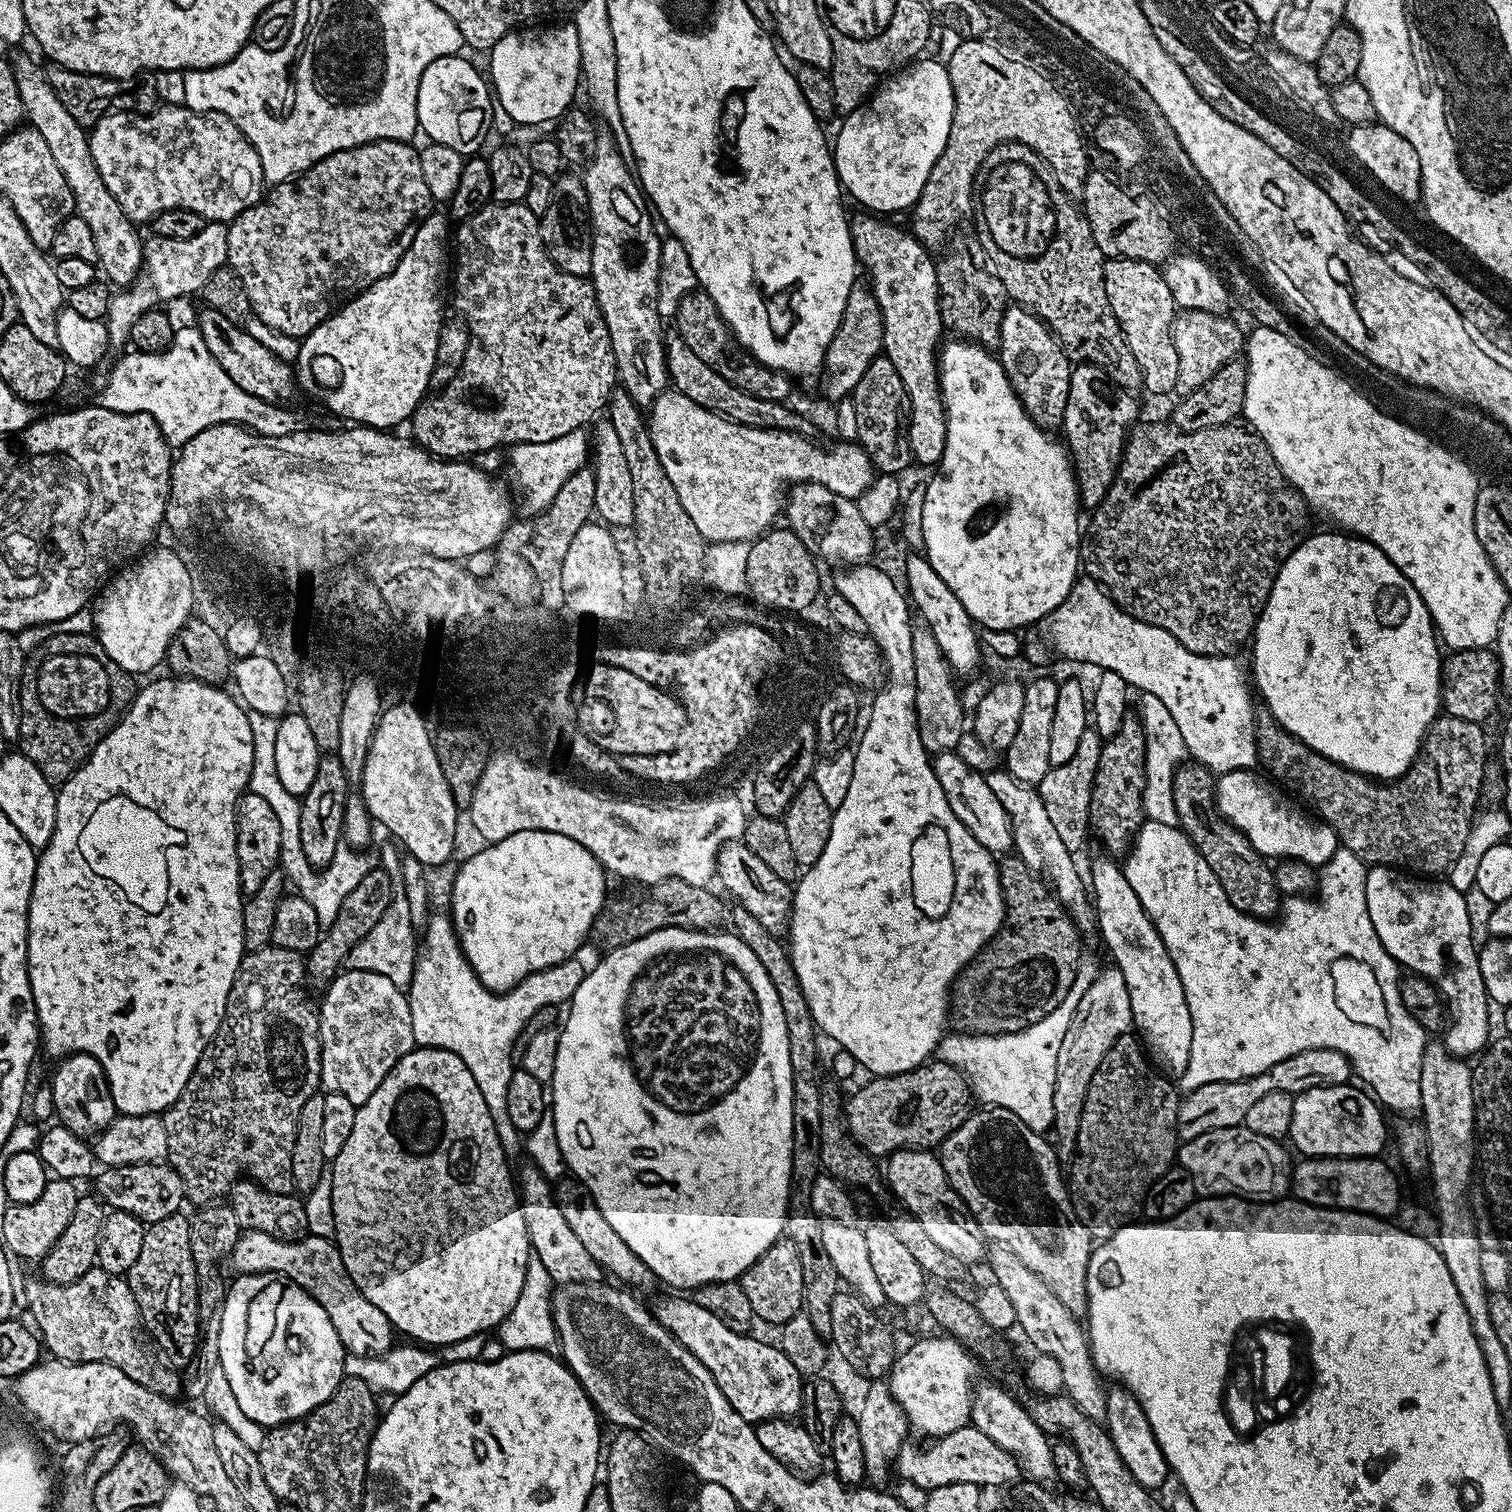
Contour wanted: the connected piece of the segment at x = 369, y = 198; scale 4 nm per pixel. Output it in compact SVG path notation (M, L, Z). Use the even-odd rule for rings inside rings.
M374 140L371 144L360 144L356 148L347 148L341 152L330 154L319 160L314 166L310 166L299 176L291 180L282 180L275 185L276 188L267 197L266 202L255 204L248 208L235 220L227 225L228 230L228 263L242 278L242 286L246 286L246 294L252 303L252 316L260 319L266 326L276 332L297 338L303 338L311 334L323 320L327 320L333 312L348 303L354 296L360 295L365 288L378 282L383 276L388 276L396 268L406 254L406 250L414 242L414 234L418 234L418 226L433 211L434 201L422 178L422 162L420 153L411 143L402 140Z

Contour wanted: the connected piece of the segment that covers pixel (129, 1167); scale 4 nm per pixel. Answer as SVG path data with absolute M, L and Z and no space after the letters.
M125 1163L122 1166L101 1167L95 1173L95 1195L101 1204L114 1212L129 1212L134 1218L144 1221L145 1225L162 1222L162 1218L170 1218L181 1211L186 1201L184 1180L171 1163L137 1164Z

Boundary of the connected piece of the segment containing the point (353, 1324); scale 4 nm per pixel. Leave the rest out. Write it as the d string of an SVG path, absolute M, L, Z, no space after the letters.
M245 1231L240 1241L232 1247L230 1263L237 1268L235 1270L237 1273L274 1272L306 1289L319 1302L322 1310L330 1314L330 1322L334 1322L334 1330L338 1330L338 1338L344 1343L345 1353L367 1357L369 1354L385 1354L394 1348L392 1343L394 1329L391 1322L386 1318L386 1314L382 1314L382 1310L378 1310L378 1306L374 1306L374 1302L370 1302L360 1293L331 1239L308 1234L299 1240L279 1240L270 1234Z

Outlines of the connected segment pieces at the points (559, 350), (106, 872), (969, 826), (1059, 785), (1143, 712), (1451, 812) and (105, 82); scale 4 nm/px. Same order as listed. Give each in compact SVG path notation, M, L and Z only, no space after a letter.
M489 202L463 221L454 232L454 260L456 256L456 308L468 326L468 349L462 362L462 370L446 385L435 393L436 397L427 403L421 402L410 417L415 443L437 458L468 458L471 452L488 452L499 444L513 446L522 443L550 442L562 435L584 428L597 419L596 411L607 405L613 388L617 387L616 359L612 353L612 343L600 303L596 297L596 288L591 279L574 274L566 274L548 257L540 237L540 221L522 202L519 204L498 204Z
M167 678L168 680L156 680L148 684L144 689L133 695L132 703L128 705L120 724L112 724L107 734L98 742L98 746L88 756L88 761L72 775L68 781L59 785L56 794L56 821L54 822L54 834L50 842L39 853L36 861L36 877L32 887L32 897L28 907L28 977L32 987L32 997L36 1007L36 1023L40 1025L42 1048L55 1058L67 1058L73 1054L92 1056L104 1068L108 1075L108 1085L114 1098L114 1106L117 1113L125 1116L151 1116L163 1113L172 1107L172 1103L179 1098L182 1090L188 1085L188 1079L194 1075L196 1064L204 1048L213 1040L220 1024L224 1021L224 1011L228 1005L228 995L232 984L236 980L236 973L240 971L240 961L246 955L244 935L242 934L242 910L245 897L240 890L240 875L238 874L238 854L236 853L236 805L240 803L242 793L247 789L248 779L254 766L254 738L251 736L251 724L248 721L249 713L235 699L231 700L220 686L203 684L197 680L187 678Z
M956 750L941 752L934 760L936 777L946 794L946 802L950 802L950 810L954 810L962 826L966 826L966 830L970 830L970 834L974 834L974 838L978 838L978 842L986 846L989 852L1007 853L1011 849L1008 847L1011 846L1014 835L1012 822L1006 810L1002 810L1002 802L994 798L994 790L990 790L987 779L983 775L980 777L958 753Z
M1094 730L1082 734L1080 748L1074 750L1074 758L1065 764L1057 764L1048 769L1046 778L1038 786L1042 802L1046 806L1046 818L1054 825L1054 830L1062 837L1066 850L1073 858L1080 858L1090 839L1088 811L1090 810L1092 780L1098 770L1099 755L1102 753L1102 738Z
M1149 692L1141 693L1139 698L1136 714L1145 734L1145 786L1142 794L1144 815L1147 819L1164 825L1177 825L1179 816L1173 802L1173 778L1176 776L1176 769L1181 767L1188 756L1182 730L1160 698Z
M1267 714L1256 716L1256 755L1273 781L1284 780L1285 789L1300 788L1301 794L1312 800L1316 807L1315 815L1329 824L1336 832L1337 841L1350 849L1359 860L1363 860L1365 865L1387 864L1400 870L1411 870L1416 874L1444 874L1462 854L1468 831L1474 823L1472 807L1475 806L1476 799L1480 796L1480 787L1484 784L1484 755L1488 752L1484 730L1481 725L1466 722L1462 718L1447 714L1437 715L1428 727L1428 735L1424 737L1420 755L1404 775L1397 776L1391 782L1377 782L1361 776L1359 772L1349 772L1341 764L1336 764L1313 748L1306 747L1298 738L1281 728L1273 716Z
M52 66L46 72L54 94L58 94L58 102L70 110L70 118L80 124L91 126L102 118L113 116L119 112L139 112L147 114L157 107L156 88L144 78L129 78L127 80L114 80L110 76L89 76L86 72L75 72L69 68Z

